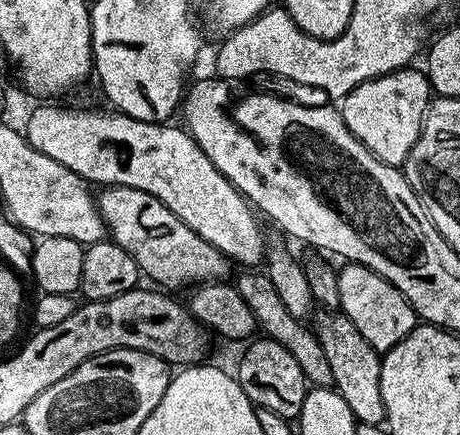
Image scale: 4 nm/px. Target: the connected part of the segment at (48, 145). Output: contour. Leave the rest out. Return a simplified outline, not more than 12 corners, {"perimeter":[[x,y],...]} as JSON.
{"perimeter":[[42,103],[24,136],[87,183],[160,199],[231,262],[259,214],[185,128]]}

